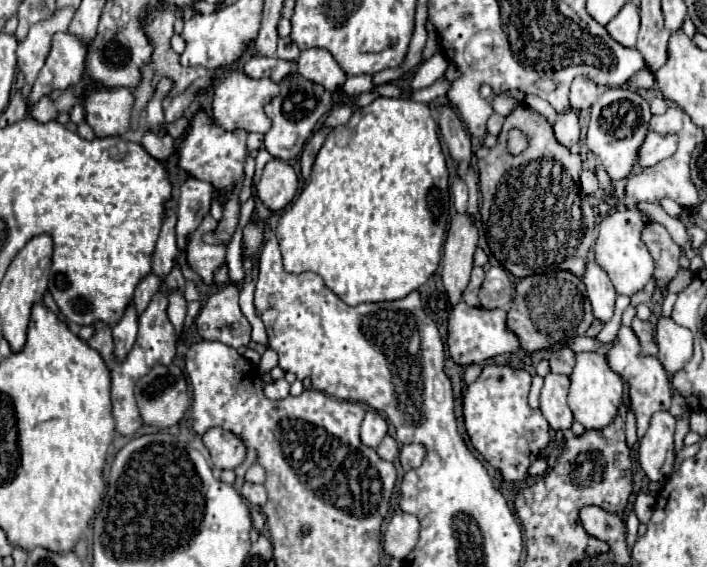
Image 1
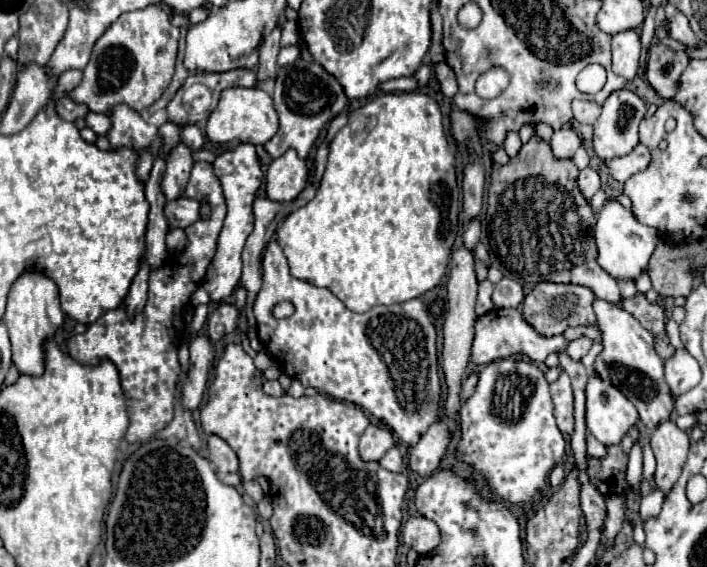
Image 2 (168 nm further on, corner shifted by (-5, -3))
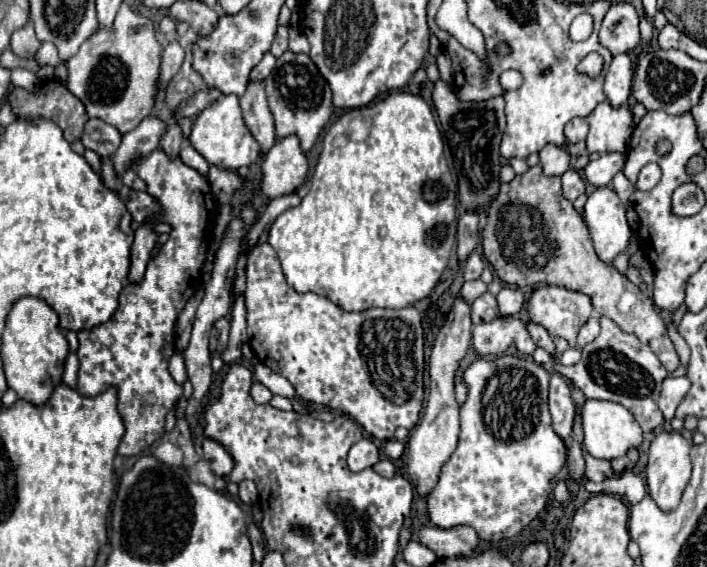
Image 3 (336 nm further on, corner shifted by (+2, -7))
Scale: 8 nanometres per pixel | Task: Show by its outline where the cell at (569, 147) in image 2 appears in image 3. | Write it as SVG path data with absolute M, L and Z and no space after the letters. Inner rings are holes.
M548 144L540 150L540 166L546 176L562 176L568 170L568 164L570 156L564 148Z

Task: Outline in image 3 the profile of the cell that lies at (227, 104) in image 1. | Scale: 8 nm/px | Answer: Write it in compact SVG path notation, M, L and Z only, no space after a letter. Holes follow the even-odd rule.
M220 96L216 102L206 106L198 118L194 120L192 132L190 132L190 144L196 152L200 152L208 164L228 170L238 170L240 166L250 166L260 158L260 146L248 132L242 120L240 100L238 96Z

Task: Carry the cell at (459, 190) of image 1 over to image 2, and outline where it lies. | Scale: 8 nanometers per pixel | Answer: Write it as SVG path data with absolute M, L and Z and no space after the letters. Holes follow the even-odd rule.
M471 218L471 222L465 220L465 226L463 226L463 242L465 246L473 252L477 240L481 236L481 226L479 226L479 220L477 218Z

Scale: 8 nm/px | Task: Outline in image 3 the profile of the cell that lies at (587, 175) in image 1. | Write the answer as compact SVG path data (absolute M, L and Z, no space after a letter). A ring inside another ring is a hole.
M568 170L562 176L562 194L564 198L568 198L570 202L574 202L580 194L584 194L584 180L580 178L580 174L576 170Z

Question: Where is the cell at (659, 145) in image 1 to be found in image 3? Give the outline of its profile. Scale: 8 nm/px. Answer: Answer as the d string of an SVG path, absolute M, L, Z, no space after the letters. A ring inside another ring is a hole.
M620 152L604 154L596 160L590 160L590 164L584 168L584 178L594 186L608 186L616 172L624 168L626 156Z

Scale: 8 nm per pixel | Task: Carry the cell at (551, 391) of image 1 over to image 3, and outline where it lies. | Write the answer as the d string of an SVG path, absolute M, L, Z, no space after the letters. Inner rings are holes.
M552 374L552 378L550 378L548 404L550 404L554 432L560 438L568 438L572 434L572 424L574 424L574 416L576 416L576 404L572 400L570 382L560 374Z

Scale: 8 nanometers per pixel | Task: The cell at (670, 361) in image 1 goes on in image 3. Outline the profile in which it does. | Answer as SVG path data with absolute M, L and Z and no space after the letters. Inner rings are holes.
M668 376L668 378L664 380L658 406L660 406L666 422L670 422L670 420L674 418L674 412L676 412L678 404L684 400L684 396L686 396L688 390L690 390L690 380L688 380L686 376L682 376L682 378L672 378L672 376Z

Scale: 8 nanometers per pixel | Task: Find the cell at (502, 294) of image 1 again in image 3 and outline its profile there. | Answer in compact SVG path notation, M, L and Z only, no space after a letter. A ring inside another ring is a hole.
M506 286L500 290L496 300L498 300L502 316L516 316L516 314L520 314L520 310L524 306L524 292L520 288Z

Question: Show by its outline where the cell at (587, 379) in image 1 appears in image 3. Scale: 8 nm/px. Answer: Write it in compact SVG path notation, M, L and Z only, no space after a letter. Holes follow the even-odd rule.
M586 400L582 408L582 428L584 428L584 450L594 458L614 460L626 456L630 448L640 448L642 444L642 430L640 424L634 420L630 410L616 402L608 400Z

